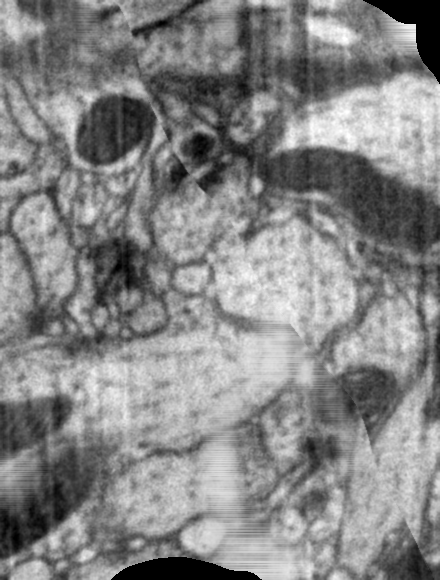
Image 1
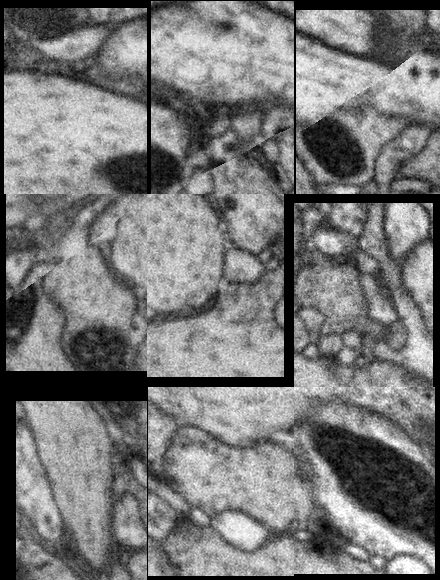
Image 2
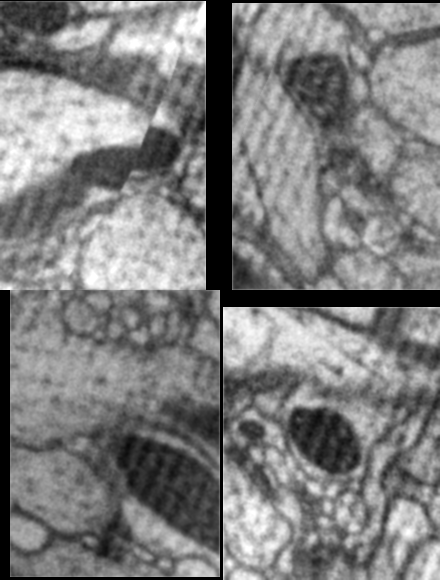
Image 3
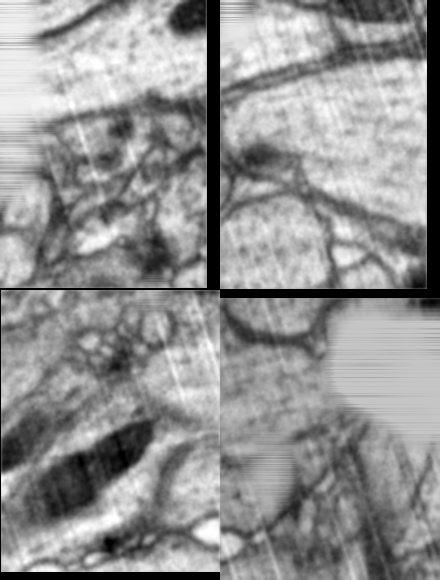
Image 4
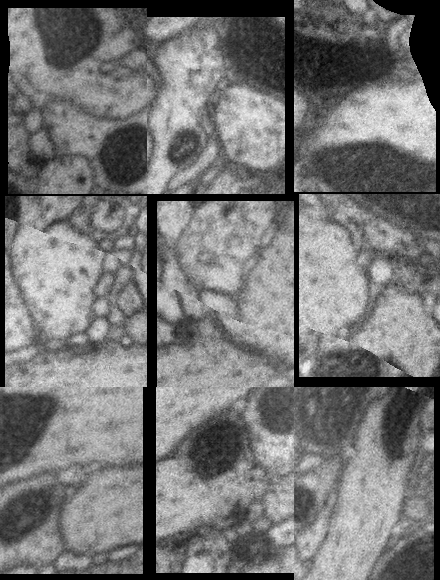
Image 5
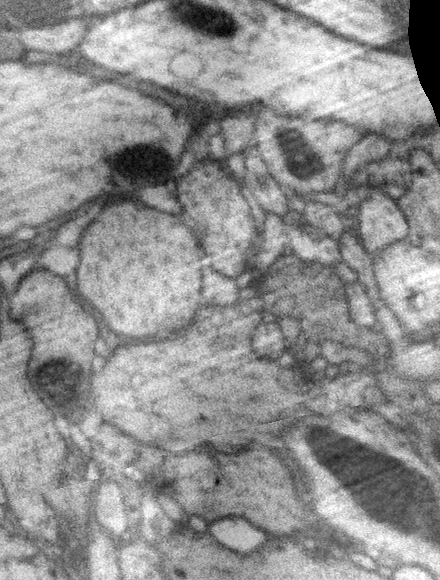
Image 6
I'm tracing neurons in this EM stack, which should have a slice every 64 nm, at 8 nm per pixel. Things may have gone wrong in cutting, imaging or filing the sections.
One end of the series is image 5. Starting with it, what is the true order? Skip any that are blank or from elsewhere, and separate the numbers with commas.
5, 1, 3, 2, 6, 4

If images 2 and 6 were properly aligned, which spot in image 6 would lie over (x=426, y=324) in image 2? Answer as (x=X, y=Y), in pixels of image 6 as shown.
(x=403, y=330)

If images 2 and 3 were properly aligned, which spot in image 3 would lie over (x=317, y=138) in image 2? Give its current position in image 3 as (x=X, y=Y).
(x=307, y=433)

